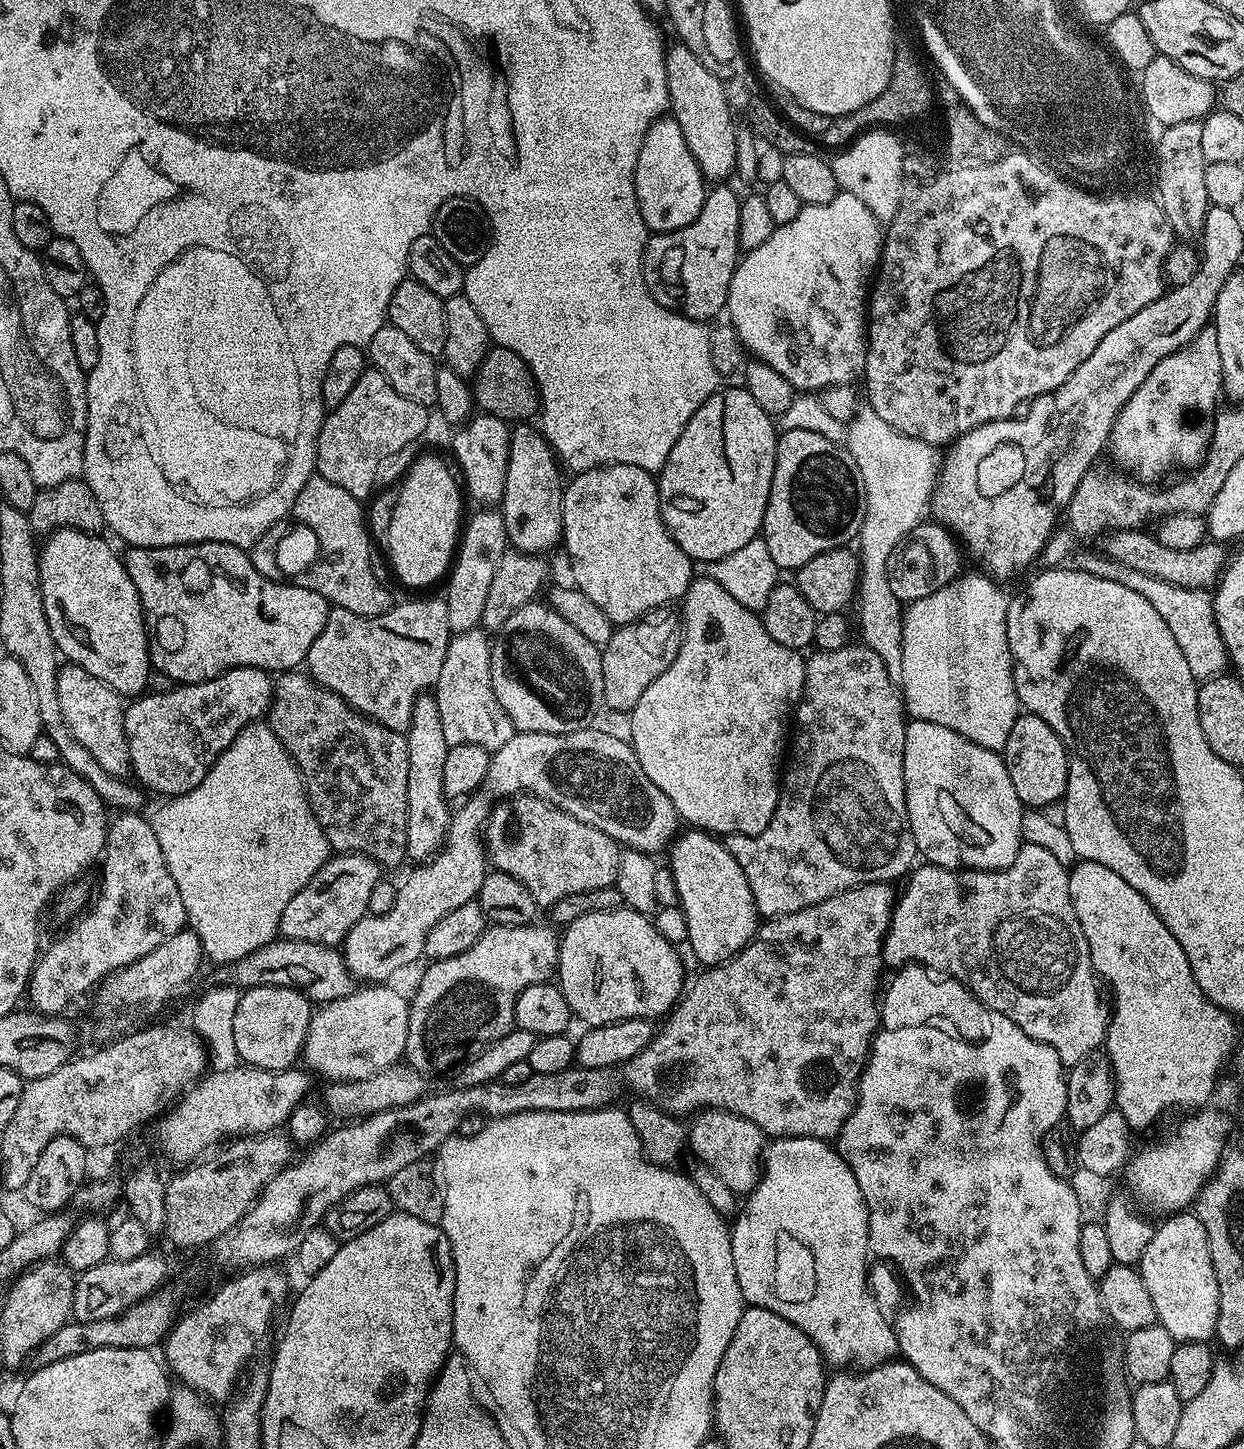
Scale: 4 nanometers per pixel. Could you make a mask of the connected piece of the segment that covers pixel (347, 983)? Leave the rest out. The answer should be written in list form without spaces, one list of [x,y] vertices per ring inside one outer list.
[[[277,938],[254,950],[254,954],[246,954],[246,958],[238,958],[233,964],[225,964],[219,969],[221,981],[227,982],[237,990],[247,990],[258,986],[278,986],[279,988],[297,988],[309,1000],[323,1006],[354,991],[354,977],[346,966],[343,955],[335,947],[301,940],[285,940]]]

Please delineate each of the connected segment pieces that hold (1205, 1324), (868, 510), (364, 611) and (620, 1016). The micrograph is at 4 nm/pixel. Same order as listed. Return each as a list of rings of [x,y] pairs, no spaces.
[[[1195,1211],[1169,1215],[1155,1225],[1156,1233],[1139,1262],[1142,1282],[1150,1289],[1157,1321],[1178,1342],[1208,1342],[1216,1335],[1218,1322],[1218,1278],[1210,1258],[1206,1226]]]
[[[867,406],[857,407],[856,415],[847,421],[846,447],[850,458],[854,458],[854,466],[858,466],[864,513],[858,537],[860,582],[858,595],[854,600],[855,608],[857,607],[856,620],[860,623],[859,639],[870,650],[874,650],[874,654],[878,654],[882,658],[890,678],[896,682],[900,679],[900,667],[902,666],[904,608],[901,601],[890,590],[890,585],[887,582],[887,560],[890,558],[891,552],[902,542],[905,534],[912,528],[919,526],[929,515],[930,497],[936,491],[938,483],[938,476],[934,471],[938,464],[938,452],[933,445],[894,430],[894,426],[882,422],[882,418],[878,418],[878,414],[874,414],[874,410]]]
[[[319,474],[311,476],[296,499],[295,519],[314,530],[320,543],[320,557],[314,573],[320,579],[318,590],[333,605],[349,608],[360,616],[378,616],[390,607],[388,592],[372,572],[374,548],[368,545],[361,501],[355,500],[342,486]]]
[[[621,906],[614,910],[582,914],[582,918],[574,918],[574,922],[566,925],[563,932],[559,937],[558,986],[570,1006],[573,1017],[577,1021],[581,1020],[584,1026],[597,1028],[635,1016],[663,1017],[676,1007],[686,988],[686,971],[676,953],[676,945],[659,933],[655,923],[645,913]]]

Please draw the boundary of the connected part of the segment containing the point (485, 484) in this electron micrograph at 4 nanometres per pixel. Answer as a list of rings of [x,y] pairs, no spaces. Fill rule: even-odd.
[[[476,414],[457,432],[460,433],[452,440],[452,452],[460,463],[458,472],[462,477],[462,484],[467,495],[469,492],[474,499],[481,500],[484,503],[481,505],[495,505],[504,497],[506,486],[510,438],[512,437],[509,421],[499,420],[497,416]]]

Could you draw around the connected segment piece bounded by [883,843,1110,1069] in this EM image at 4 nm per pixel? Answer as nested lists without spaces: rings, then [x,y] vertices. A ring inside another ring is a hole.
[[[1021,843],[1018,854],[1010,866],[1006,866],[997,872],[977,872],[975,870],[953,870],[950,868],[938,868],[935,864],[925,863],[908,880],[904,892],[899,893],[896,904],[892,908],[892,921],[888,927],[888,933],[884,939],[883,963],[899,970],[905,964],[922,964],[925,968],[936,974],[943,974],[953,980],[959,980],[976,995],[987,1008],[992,1009],[996,1016],[1005,1016],[1010,1022],[1014,1022],[1030,1038],[1050,1046],[1058,1054],[1058,1058],[1064,1064],[1065,1069],[1072,1068],[1086,1054],[1097,1051],[1103,1045],[1110,1023],[1109,1013],[1100,1005],[1100,992],[1096,989],[1098,977],[1092,970],[1090,958],[1090,946],[1086,942],[1086,934],[1082,934],[1082,926],[1078,922],[1078,914],[1074,914],[1074,906],[1070,902],[1070,886],[1068,885],[1069,869],[1054,854],[1049,854],[1042,846]]]

